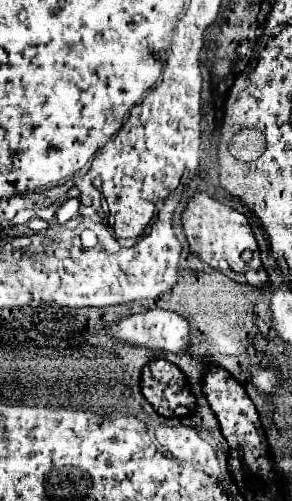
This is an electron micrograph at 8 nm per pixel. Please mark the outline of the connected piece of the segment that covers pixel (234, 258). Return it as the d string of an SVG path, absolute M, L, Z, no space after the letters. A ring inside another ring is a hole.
M196 192L182 212L182 228L184 228L184 234L186 234L186 240L188 240L192 254L196 254L202 262L206 262L208 266L212 266L224 274L228 274L228 266L232 266L232 270L236 274L242 274L244 280L252 286L266 284L266 272L264 272L262 262L260 262L258 244L256 244L254 232L248 224L248 218L244 214L232 210L230 206L226 206L214 198L210 198L206 192ZM244 250L254 252L254 258L250 262L244 262L240 258L240 254Z

